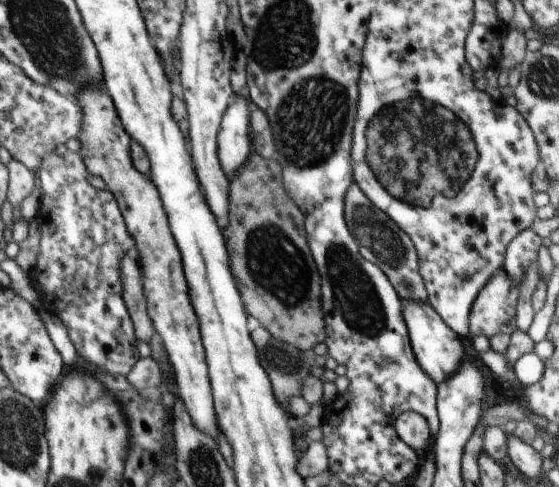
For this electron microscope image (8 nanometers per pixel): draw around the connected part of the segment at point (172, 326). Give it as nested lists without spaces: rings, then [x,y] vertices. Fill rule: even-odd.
[[[87,86],[77,98],[79,106],[83,106],[82,133],[78,136],[81,143],[79,154],[83,156],[87,170],[93,176],[99,176],[118,200],[126,226],[134,236],[134,254],[140,262],[148,316],[167,352],[185,410],[189,412],[195,428],[219,442],[217,412],[214,411],[213,388],[209,386],[205,350],[199,336],[199,320],[189,300],[189,288],[181,268],[181,254],[169,230],[161,196],[154,182],[134,165],[130,153],[130,134],[123,128],[107,91],[101,86]]]

